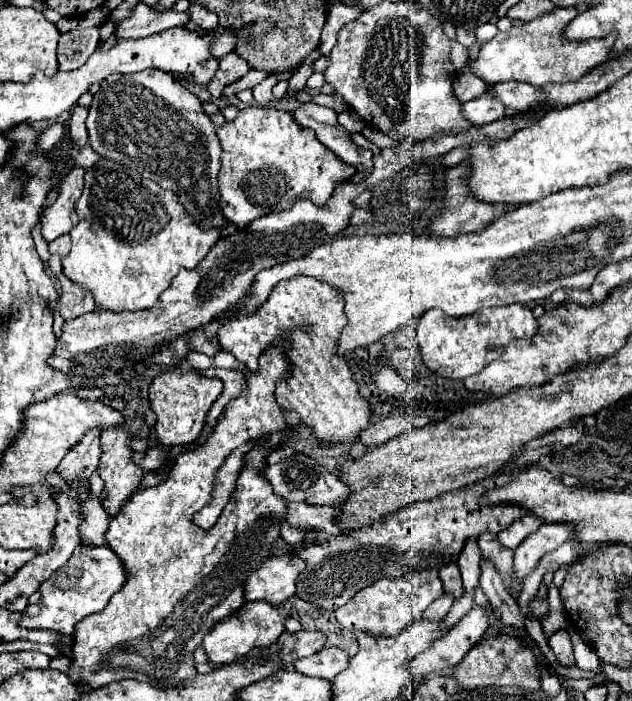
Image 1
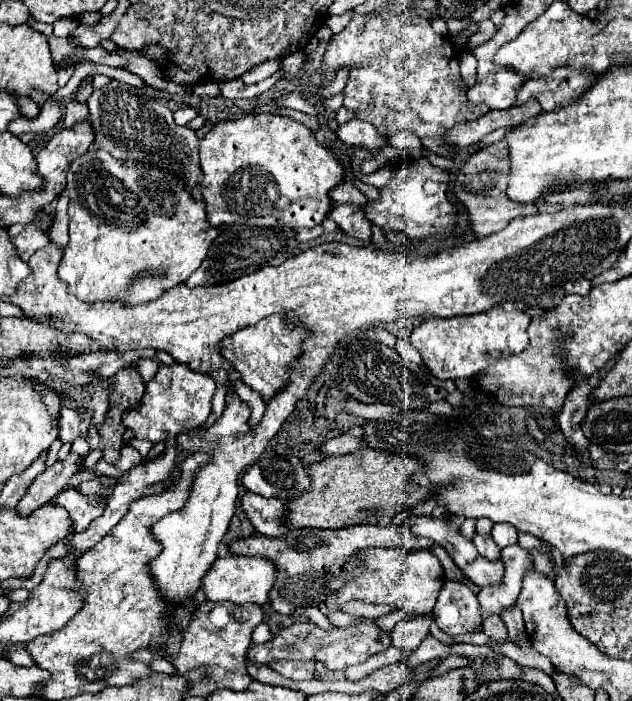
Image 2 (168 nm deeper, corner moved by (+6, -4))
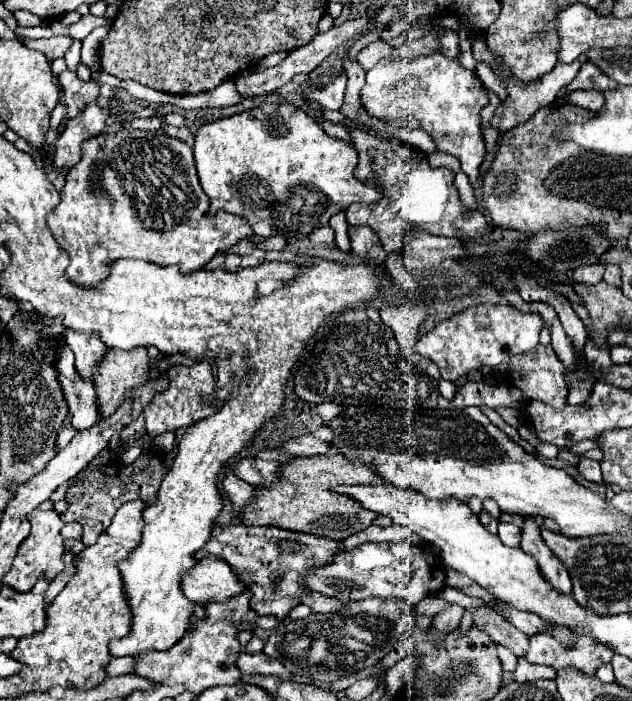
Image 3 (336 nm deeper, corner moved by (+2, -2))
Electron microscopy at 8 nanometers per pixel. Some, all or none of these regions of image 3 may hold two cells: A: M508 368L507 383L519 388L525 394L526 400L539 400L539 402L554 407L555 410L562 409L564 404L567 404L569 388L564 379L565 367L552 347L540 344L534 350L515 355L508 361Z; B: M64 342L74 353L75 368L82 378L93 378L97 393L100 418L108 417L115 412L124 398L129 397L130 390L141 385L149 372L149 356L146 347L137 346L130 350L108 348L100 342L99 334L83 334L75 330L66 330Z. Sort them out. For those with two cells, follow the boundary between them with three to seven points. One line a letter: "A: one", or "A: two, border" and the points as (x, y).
A: one
B: two, border (108, 348), (93, 371), (93, 377)

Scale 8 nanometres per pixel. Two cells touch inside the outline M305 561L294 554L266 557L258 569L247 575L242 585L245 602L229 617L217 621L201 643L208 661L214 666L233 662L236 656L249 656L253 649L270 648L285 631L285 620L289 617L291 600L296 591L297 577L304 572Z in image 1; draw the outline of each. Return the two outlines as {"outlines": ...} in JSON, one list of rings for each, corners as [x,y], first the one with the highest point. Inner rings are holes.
{"outlines":[[[[294,554],[266,557],[258,569],[247,575],[242,585],[246,601],[267,601],[282,605],[294,597],[297,577],[304,572],[305,561]]],[[[246,601],[241,608],[233,612],[229,617],[217,621],[201,643],[208,661],[214,666],[220,666],[233,662],[236,656],[249,656],[253,649],[270,648],[277,638],[285,631],[285,620],[289,617],[291,602],[282,605],[270,605],[267,601]]]]}

